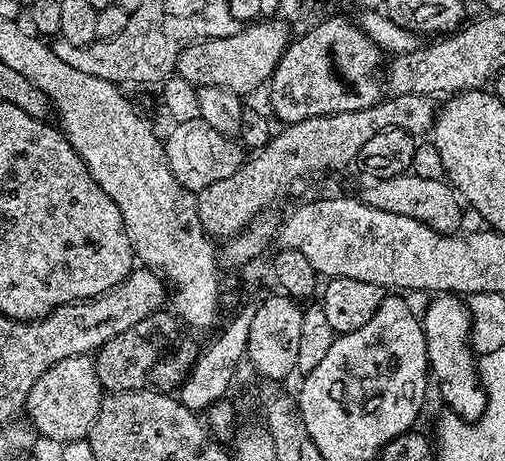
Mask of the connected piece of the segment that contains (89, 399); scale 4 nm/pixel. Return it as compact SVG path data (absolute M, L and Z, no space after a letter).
M78 355L61 361L39 378L27 398L25 415L28 415L26 418L30 426L42 438L44 435L45 438L59 443L58 445L78 443L86 440L91 432L104 398L105 392L97 377L94 358L91 355Z

